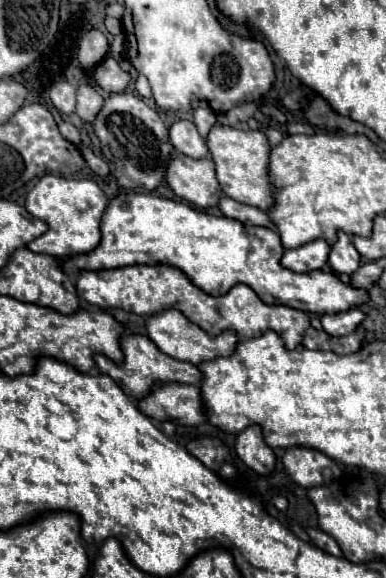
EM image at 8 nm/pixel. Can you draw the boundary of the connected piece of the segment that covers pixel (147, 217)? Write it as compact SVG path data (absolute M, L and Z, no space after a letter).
M119 194L109 200L101 220L101 234L103 238L93 252L61 260L65 274L111 270L131 264L171 264L181 268L193 284L211 296L223 296L241 282L251 286L265 304L285 304L313 314L347 312L367 300L365 290L339 282L333 272L313 270L297 274L283 268L283 246L277 232L199 212L185 202L173 202L155 194Z

